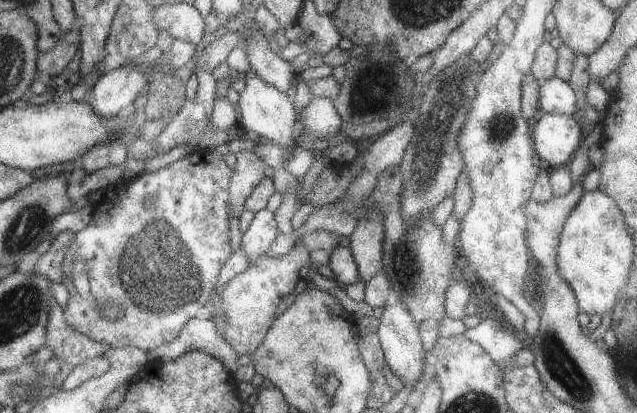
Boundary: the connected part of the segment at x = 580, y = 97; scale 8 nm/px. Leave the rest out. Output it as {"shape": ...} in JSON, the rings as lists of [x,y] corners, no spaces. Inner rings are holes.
{"shape":[[[576,55],[574,63],[572,63],[572,71],[570,71],[570,77],[566,79],[568,87],[572,89],[574,93],[574,117],[584,117],[588,121],[588,125],[596,125],[596,109],[590,107],[590,103],[586,101],[586,89],[588,89],[588,75],[586,75],[586,67],[588,67],[588,57],[586,55]]]}

